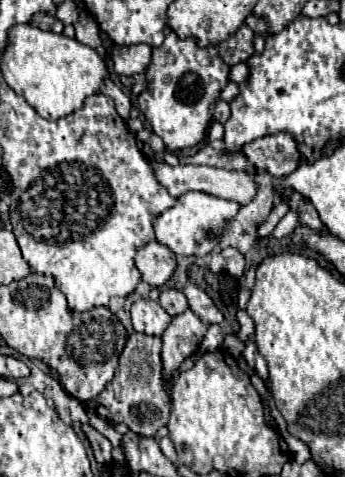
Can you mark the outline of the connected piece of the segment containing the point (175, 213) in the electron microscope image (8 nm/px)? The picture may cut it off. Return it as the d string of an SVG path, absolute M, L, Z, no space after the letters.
M185 192L177 198L175 206L155 218L157 242L169 246L177 256L207 256L221 240L225 226L235 218L241 204L223 200L205 192Z

